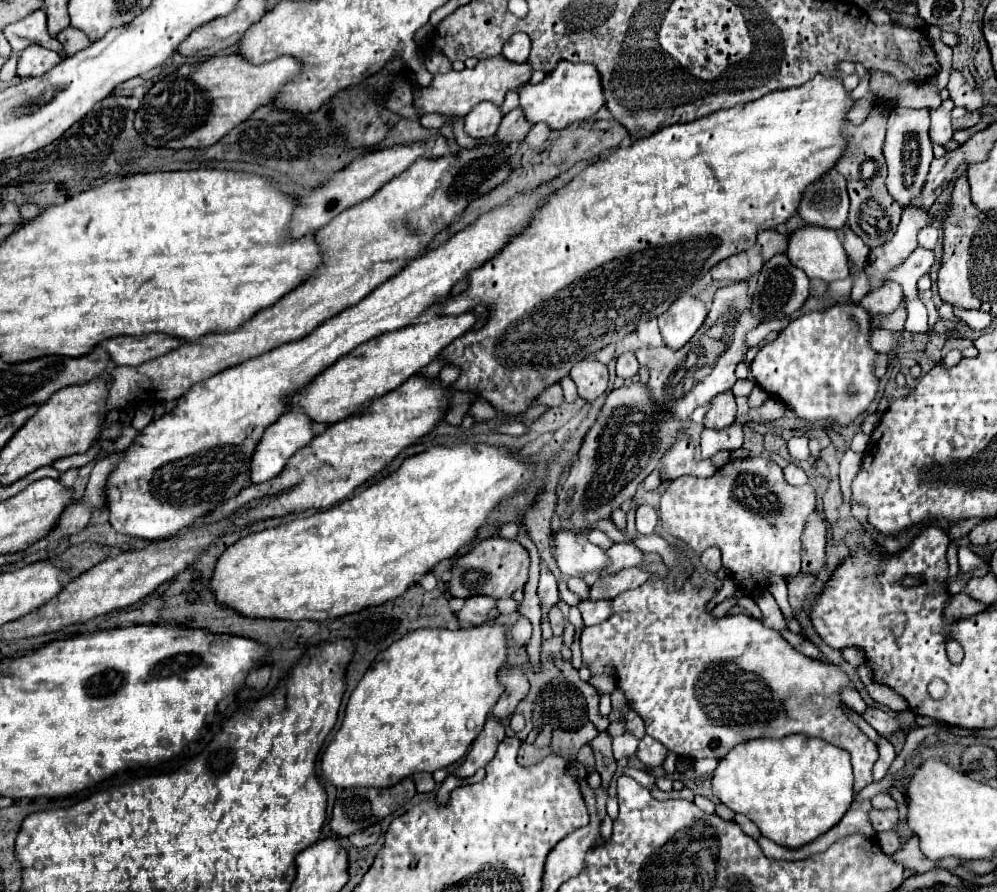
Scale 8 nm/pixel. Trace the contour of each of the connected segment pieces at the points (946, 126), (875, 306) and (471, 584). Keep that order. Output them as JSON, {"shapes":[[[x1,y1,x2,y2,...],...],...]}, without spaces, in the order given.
{"shapes":[[[944,101,938,109,930,111,930,139,934,143,944,145,952,139,952,127,950,127,950,111,952,107,944,107]],[[894,281,884,283,880,291,872,291,872,295,866,295,860,305,874,317,878,313,892,313,902,301,902,287]],[[488,537,476,545,462,557,458,557,450,567,450,579,446,583,446,591,452,597,468,599,472,595,488,595,494,599,508,599,512,591,522,589,528,581,530,557,528,551,518,541,508,541,502,537]]]}

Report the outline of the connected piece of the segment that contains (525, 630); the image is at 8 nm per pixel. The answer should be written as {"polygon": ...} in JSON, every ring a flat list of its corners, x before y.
{"polygon":[[520,617,518,623,510,629,510,639,520,647,524,647,530,641,530,635,532,635,532,625,526,617]]}

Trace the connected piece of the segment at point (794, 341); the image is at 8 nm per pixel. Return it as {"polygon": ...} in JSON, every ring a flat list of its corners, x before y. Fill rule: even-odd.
{"polygon":[[836,303,826,311,794,319,776,341,760,349,750,371,770,397,784,401,798,417,818,425,826,421,848,425,870,405,878,391,872,367,876,351,868,341,870,315,856,303],[850,387,856,389,854,395,848,393]]}

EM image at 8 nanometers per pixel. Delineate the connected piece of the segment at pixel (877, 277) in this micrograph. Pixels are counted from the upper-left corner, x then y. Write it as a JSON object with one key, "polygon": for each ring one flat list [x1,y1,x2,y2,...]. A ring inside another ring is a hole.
{"polygon":[[910,207,904,209,902,221,898,225,894,239,870,251,870,257,864,269,872,277,872,289,884,283,884,273,888,273,890,269,898,267,908,259,908,255,918,247,918,241,916,241,918,231,926,225,930,225,930,215,926,211,916,211]]}

